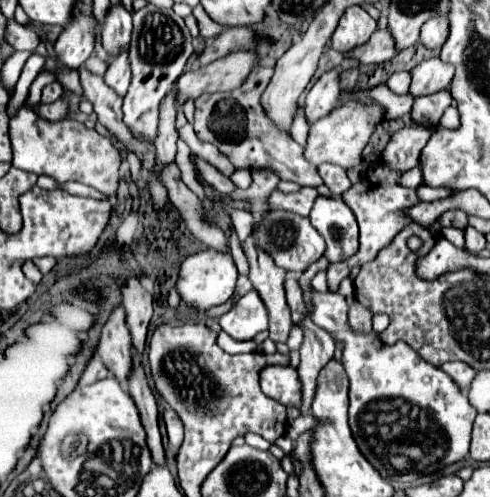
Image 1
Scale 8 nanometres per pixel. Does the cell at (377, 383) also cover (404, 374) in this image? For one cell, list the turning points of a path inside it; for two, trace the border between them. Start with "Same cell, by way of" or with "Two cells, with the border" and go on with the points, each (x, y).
Same cell, by way of (392, 388)

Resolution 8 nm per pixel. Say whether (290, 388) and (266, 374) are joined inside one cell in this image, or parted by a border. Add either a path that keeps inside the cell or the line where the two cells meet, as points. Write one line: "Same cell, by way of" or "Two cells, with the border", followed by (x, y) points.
Same cell, by way of (281, 376)

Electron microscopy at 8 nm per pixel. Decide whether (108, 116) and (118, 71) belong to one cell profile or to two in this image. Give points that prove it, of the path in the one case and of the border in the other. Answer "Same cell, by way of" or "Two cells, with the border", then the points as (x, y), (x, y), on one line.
Two cells, with the border (104, 76), (104, 81), (106, 82), (106, 85), (108, 87), (111, 87), (111, 90), (114, 90), (120, 97), (123, 98)

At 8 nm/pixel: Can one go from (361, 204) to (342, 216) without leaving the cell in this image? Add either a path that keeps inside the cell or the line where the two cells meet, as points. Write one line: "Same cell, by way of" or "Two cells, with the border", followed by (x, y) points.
Two cells, with the border (329, 264), (336, 264), (341, 262), (341, 260), (349, 259), (359, 249), (359, 227), (355, 215), (352, 213), (351, 207), (348, 207), (341, 197)

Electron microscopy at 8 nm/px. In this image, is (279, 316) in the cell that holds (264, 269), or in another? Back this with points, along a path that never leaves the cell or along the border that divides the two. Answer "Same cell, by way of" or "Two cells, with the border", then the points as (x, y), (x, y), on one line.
Same cell, by way of (273, 275)

